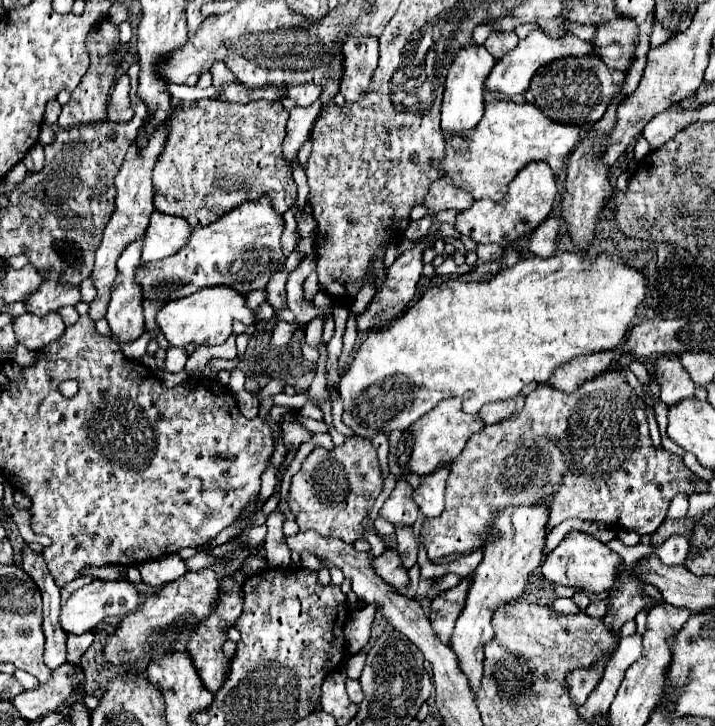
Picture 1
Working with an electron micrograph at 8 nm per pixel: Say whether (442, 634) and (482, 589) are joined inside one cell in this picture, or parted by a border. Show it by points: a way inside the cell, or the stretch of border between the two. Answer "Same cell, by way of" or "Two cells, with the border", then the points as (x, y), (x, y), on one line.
Two cells, with the border (449, 645), (455, 629), (455, 622), (459, 614), (464, 610), (466, 599), (472, 586), (471, 578)

